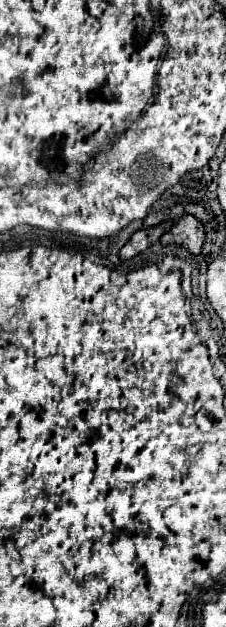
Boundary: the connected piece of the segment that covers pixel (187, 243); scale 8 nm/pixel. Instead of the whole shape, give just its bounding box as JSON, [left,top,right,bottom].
[160,214,206,254]

